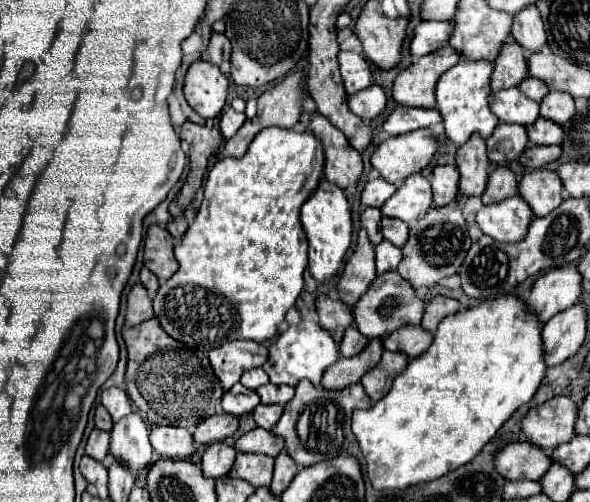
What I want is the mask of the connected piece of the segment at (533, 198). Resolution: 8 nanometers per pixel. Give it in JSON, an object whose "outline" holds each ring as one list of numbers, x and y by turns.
{"outline":[[549,169,525,173,523,179,519,181,519,195,529,203,537,217,545,217,563,201,561,179,555,171]]}

